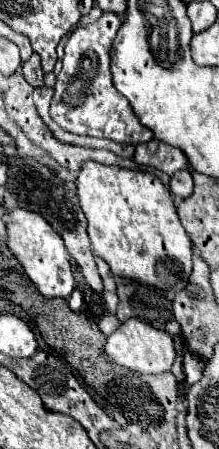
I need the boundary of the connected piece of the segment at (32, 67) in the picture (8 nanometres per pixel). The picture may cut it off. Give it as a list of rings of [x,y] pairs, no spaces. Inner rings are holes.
[[[32,53],[32,57],[22,65],[22,75],[32,87],[42,87],[44,85],[44,81],[42,81],[44,73],[40,69],[40,57],[36,53]]]

